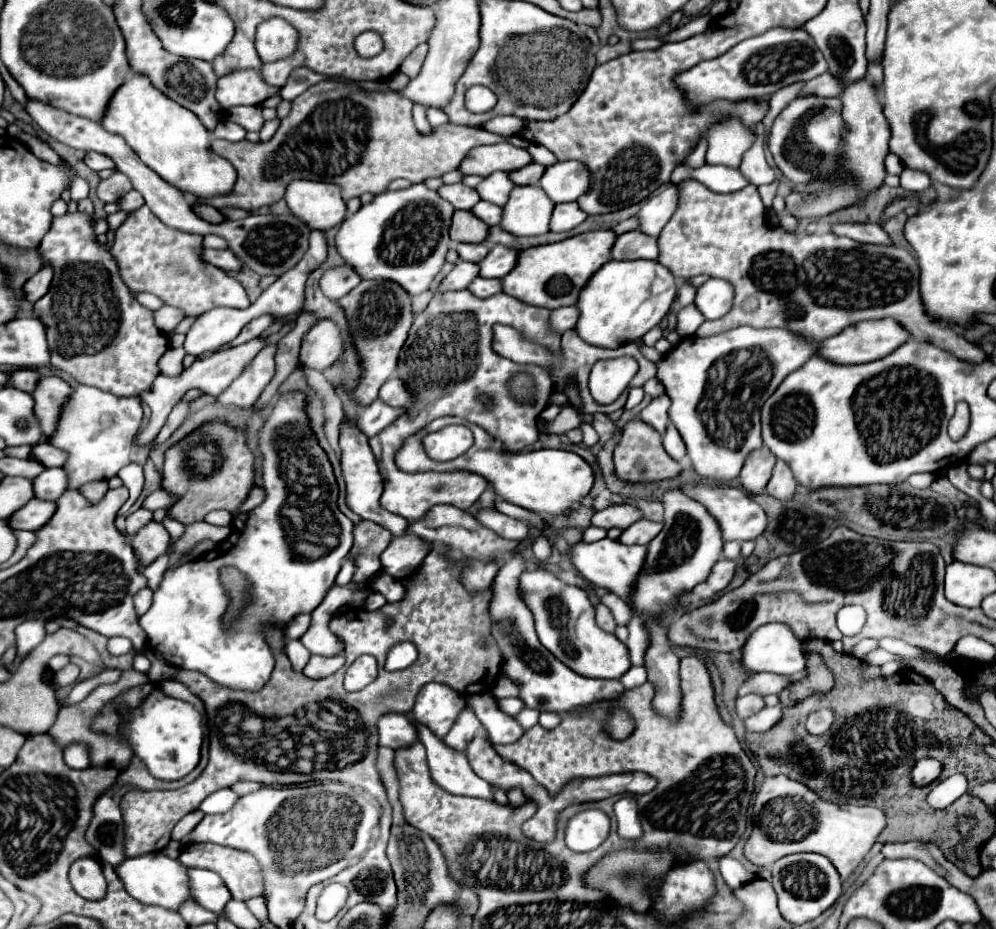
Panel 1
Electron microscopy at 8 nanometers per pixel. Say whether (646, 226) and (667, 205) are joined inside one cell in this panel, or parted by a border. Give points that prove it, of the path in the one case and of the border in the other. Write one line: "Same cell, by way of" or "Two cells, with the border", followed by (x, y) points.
Same cell, by way of (655, 214)

